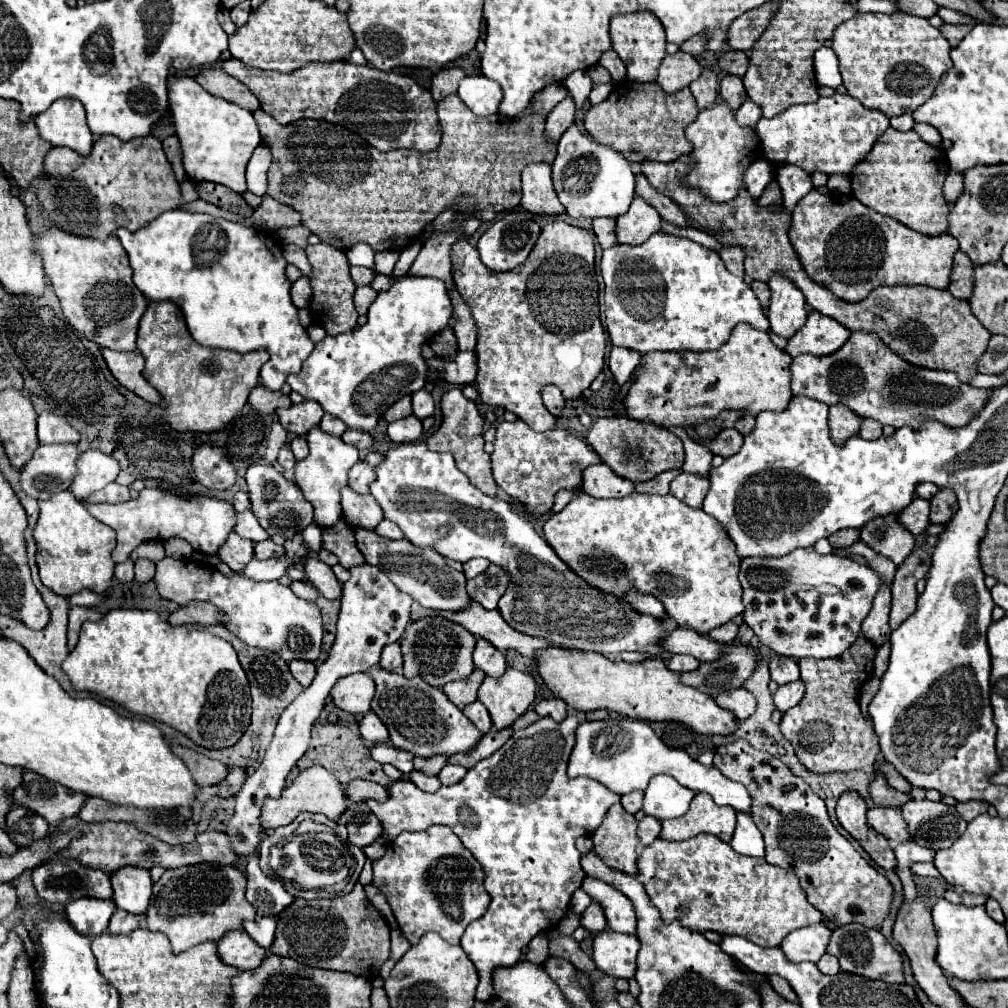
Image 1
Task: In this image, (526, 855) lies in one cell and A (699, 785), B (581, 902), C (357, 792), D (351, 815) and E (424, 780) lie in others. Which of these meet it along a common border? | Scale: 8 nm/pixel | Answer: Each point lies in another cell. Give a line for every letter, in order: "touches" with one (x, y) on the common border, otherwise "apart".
A: touches (584, 775)
B: touches (571, 897)
C: touches (379, 800)
D: touches (375, 816)
E: touches (423, 789)

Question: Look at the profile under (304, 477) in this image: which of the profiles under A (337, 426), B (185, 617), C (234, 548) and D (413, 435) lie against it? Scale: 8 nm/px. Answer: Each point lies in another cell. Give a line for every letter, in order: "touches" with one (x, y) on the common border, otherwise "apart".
A: touches (328, 433)
B: apart
C: apart
D: apart

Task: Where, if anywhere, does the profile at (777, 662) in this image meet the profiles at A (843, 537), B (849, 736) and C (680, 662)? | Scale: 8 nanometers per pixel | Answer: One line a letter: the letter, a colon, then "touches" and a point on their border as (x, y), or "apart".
A: apart
B: touches (799, 668)
C: apart

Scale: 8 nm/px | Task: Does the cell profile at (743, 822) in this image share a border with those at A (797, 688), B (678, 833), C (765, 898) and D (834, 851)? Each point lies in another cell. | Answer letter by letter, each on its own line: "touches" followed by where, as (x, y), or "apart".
A: apart
B: touches (734, 827)
C: touches (743, 854)
D: touches (759, 831)

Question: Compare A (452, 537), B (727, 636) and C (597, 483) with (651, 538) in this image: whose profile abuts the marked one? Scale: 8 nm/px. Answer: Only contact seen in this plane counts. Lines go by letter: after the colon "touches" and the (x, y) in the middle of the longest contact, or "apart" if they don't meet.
A: touches (576, 573)
B: touches (724, 623)
C: touches (607, 497)

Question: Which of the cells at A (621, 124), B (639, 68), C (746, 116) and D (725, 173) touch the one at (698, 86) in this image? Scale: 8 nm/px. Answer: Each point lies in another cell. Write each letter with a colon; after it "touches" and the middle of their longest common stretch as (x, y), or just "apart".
A: touches (694, 98)
B: apart
C: apart
D: touches (709, 107)

